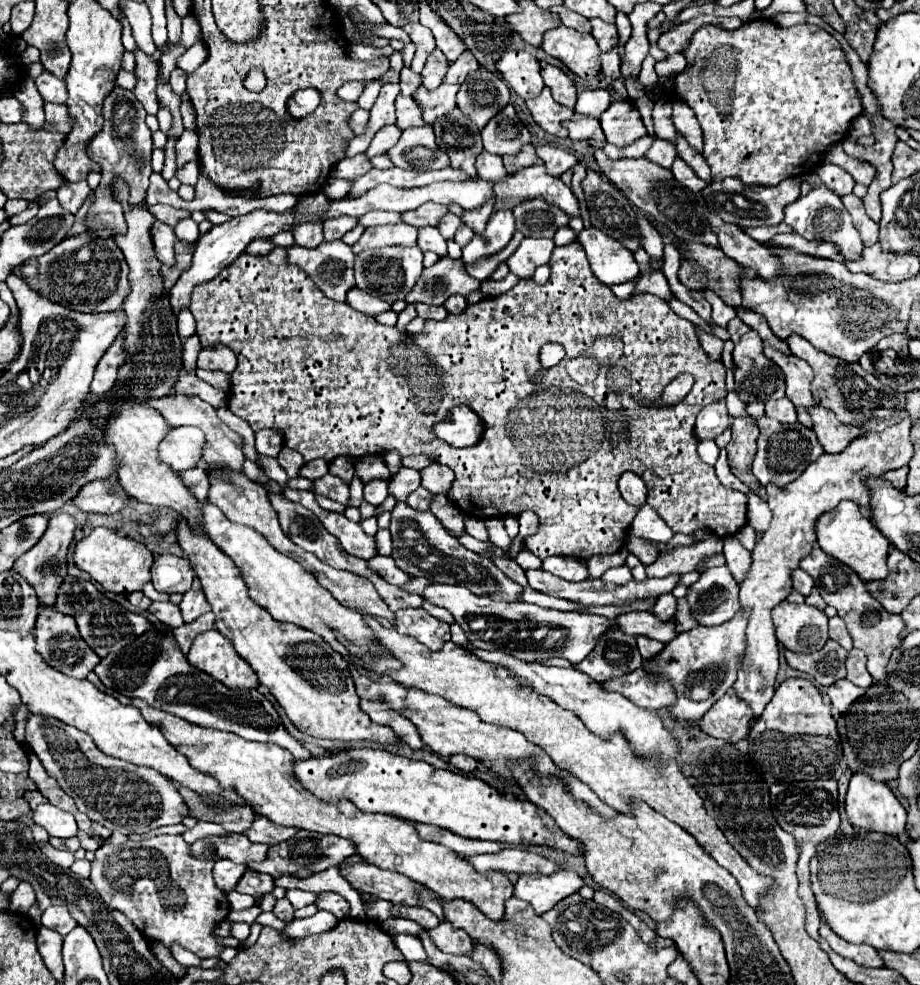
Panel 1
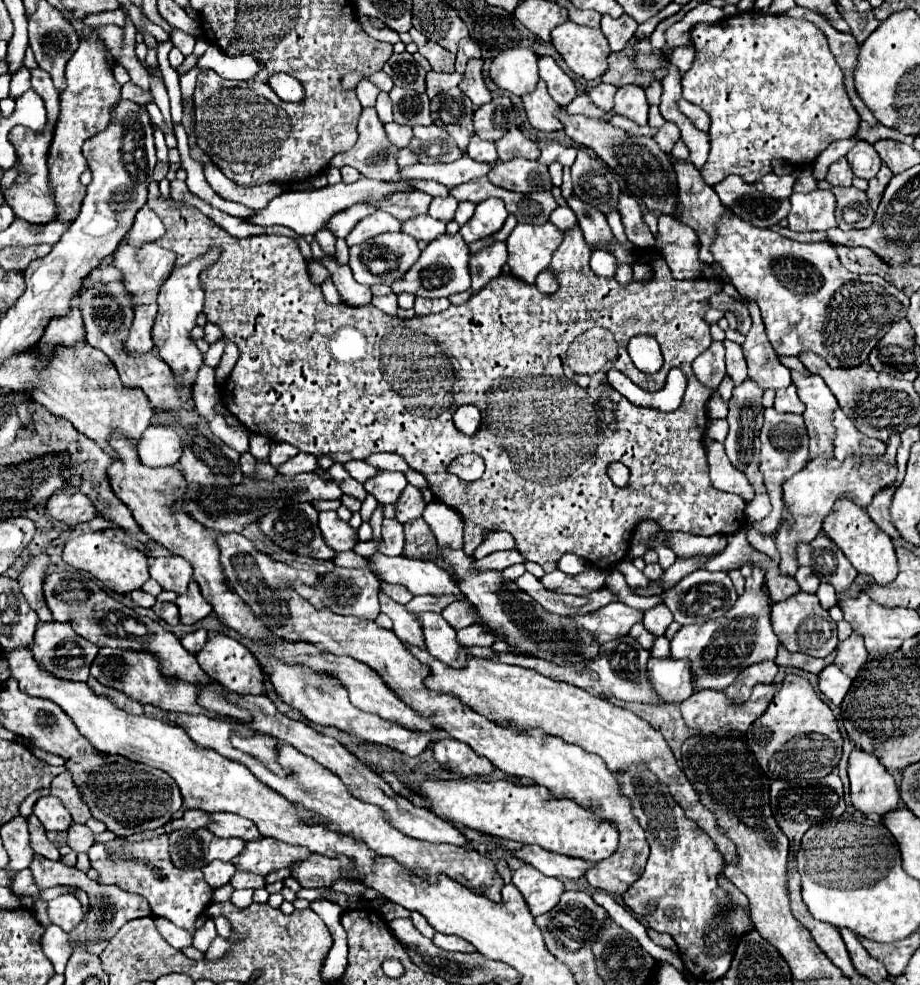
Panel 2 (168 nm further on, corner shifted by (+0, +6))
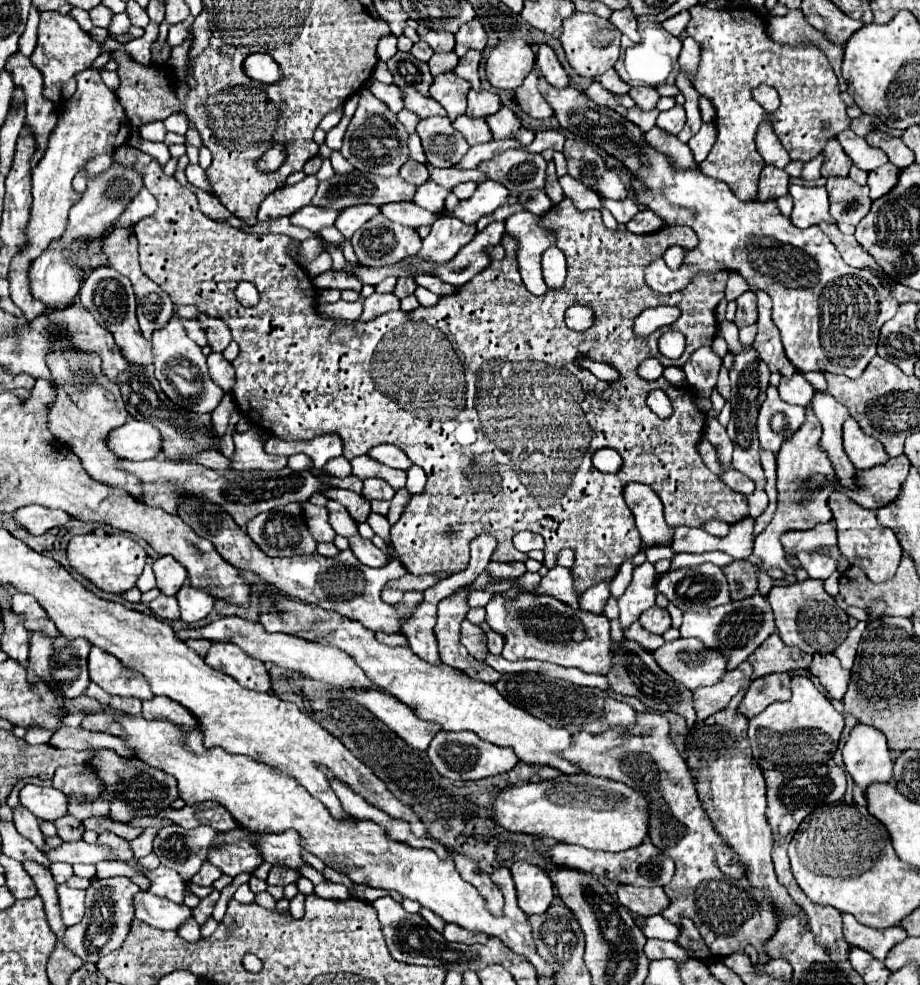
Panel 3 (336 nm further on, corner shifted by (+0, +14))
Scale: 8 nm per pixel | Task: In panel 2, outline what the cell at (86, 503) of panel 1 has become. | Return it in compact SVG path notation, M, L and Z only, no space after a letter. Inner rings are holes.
M69 486L69 490L59 490L47 500L47 516L51 520L61 520L67 526L75 526L81 522L89 522L97 516L97 508L93 502L79 494L77 486Z

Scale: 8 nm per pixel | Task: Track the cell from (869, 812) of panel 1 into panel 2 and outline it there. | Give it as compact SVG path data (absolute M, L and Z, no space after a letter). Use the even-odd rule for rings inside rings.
M853 750L849 758L851 802L861 814L885 816L899 808L899 790L893 776L877 762L873 754Z

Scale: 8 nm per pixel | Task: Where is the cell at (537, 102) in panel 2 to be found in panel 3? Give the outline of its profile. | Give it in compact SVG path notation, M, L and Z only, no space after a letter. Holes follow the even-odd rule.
M531 70L527 74L527 78L523 80L523 84L515 90L517 94L517 102L523 108L523 112L527 112L531 118L551 118L553 110L551 106L545 102L545 98L541 96L539 88L537 88L537 74L535 70Z

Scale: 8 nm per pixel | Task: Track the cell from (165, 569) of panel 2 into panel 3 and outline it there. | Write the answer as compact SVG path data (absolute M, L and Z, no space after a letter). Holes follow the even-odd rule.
M173 556L157 558L153 562L153 572L157 578L157 588L165 596L175 596L187 580L187 570Z

